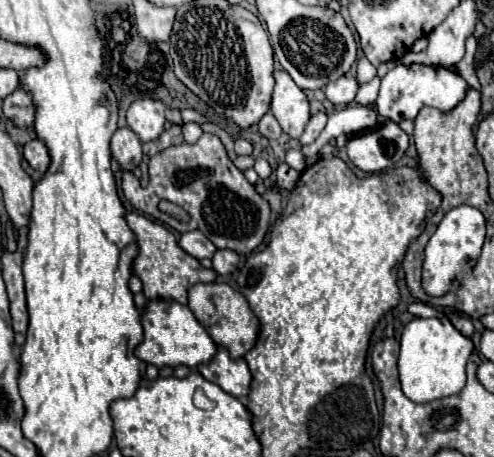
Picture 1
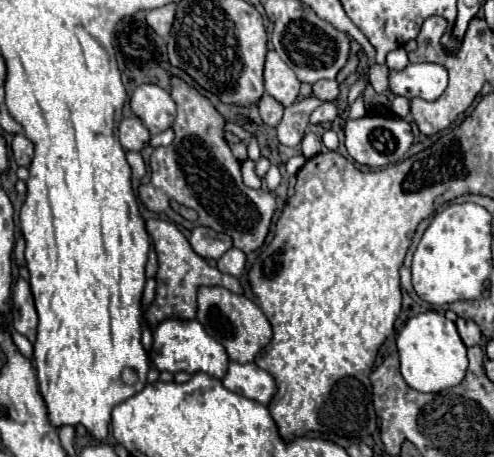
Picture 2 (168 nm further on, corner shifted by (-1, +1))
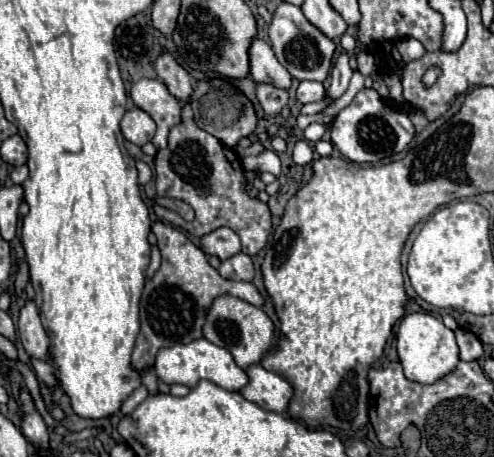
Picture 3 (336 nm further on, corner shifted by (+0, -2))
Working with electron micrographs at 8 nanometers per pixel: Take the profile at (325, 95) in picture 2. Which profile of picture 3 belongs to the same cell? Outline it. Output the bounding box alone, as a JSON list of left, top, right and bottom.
[296,81,326,105]

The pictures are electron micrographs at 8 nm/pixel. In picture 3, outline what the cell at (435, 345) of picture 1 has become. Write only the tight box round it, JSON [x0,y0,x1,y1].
[396,313,460,385]

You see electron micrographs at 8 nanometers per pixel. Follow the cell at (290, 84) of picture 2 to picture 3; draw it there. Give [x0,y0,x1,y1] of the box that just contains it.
[250,39,292,89]

